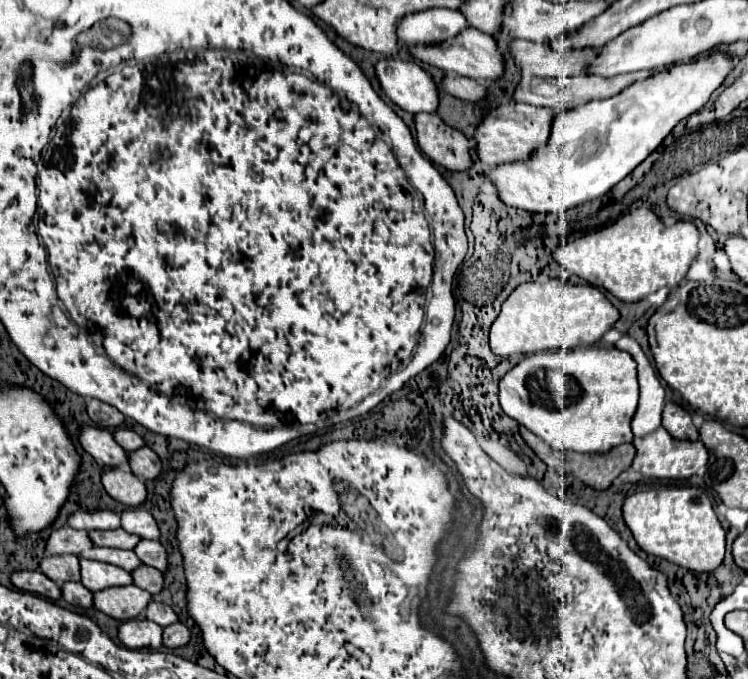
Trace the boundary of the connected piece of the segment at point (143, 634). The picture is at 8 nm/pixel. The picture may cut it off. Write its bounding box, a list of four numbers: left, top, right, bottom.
[119,618,163,650]

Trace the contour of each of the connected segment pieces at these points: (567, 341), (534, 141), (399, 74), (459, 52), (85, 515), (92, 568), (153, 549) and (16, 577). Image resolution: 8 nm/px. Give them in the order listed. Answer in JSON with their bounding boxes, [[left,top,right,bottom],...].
[[489,280,619,356],[475,104,555,168],[375,56,439,114],[411,28,505,80],[69,510,121,530],[81,560,133,590],[135,540,169,572],[11,570,61,600]]

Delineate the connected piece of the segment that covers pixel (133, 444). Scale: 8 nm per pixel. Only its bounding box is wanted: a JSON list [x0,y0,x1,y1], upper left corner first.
[113,428,145,450]

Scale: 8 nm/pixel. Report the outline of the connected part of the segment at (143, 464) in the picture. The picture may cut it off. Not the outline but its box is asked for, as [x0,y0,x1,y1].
[129,448,161,480]

